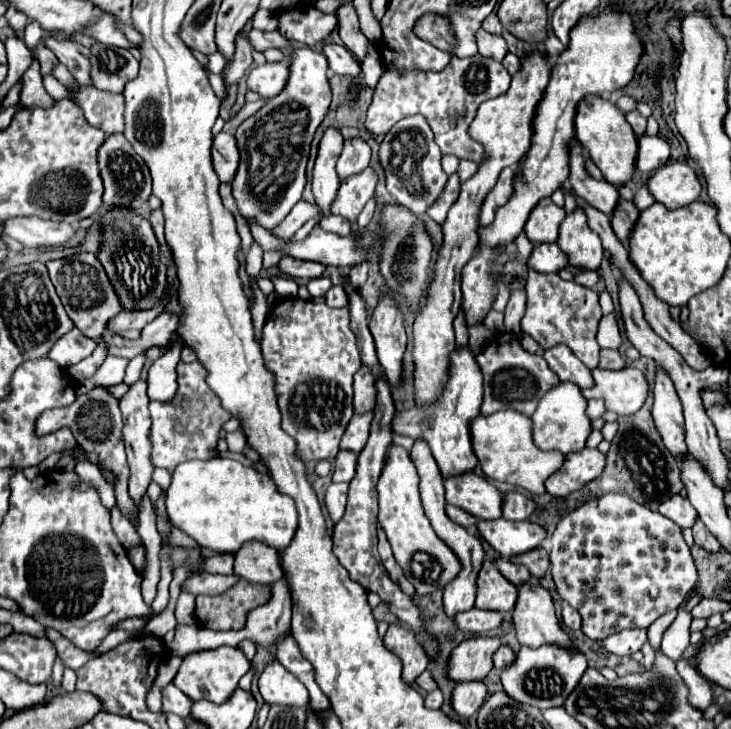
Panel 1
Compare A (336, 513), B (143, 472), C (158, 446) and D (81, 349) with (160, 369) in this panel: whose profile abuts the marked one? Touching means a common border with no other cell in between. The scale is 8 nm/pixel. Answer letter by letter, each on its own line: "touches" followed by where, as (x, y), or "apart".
A: apart
B: touches (147, 392)
C: touches (175, 392)
D: apart

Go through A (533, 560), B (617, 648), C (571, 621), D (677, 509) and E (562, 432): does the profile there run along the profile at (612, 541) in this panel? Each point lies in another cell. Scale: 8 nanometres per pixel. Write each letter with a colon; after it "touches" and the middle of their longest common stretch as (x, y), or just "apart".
A: touches (549, 559)
B: touches (621, 630)
C: touches (574, 610)
D: touches (669, 519)
E: apart

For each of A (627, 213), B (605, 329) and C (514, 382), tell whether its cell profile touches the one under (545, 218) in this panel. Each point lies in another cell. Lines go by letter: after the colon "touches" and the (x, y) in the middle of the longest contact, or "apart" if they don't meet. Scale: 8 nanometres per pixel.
A: apart
B: apart
C: apart

